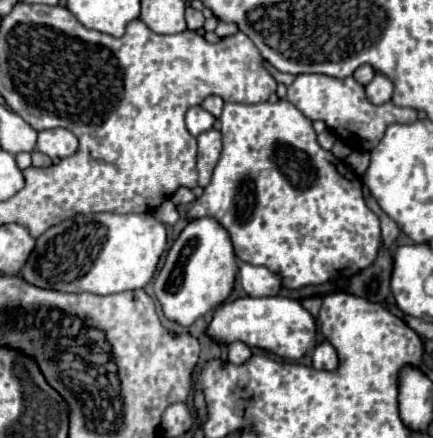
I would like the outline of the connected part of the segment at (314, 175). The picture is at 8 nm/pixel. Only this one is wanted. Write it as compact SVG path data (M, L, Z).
M285 99L255 105L225 103L219 121L223 135L221 159L217 161L211 183L189 209L191 219L215 217L229 231L237 257L243 263L263 265L281 273L283 287L287 289L347 279L375 261L375 251L379 249L379 219L365 205L359 175L353 175L331 151L319 147L311 121L293 103Z

